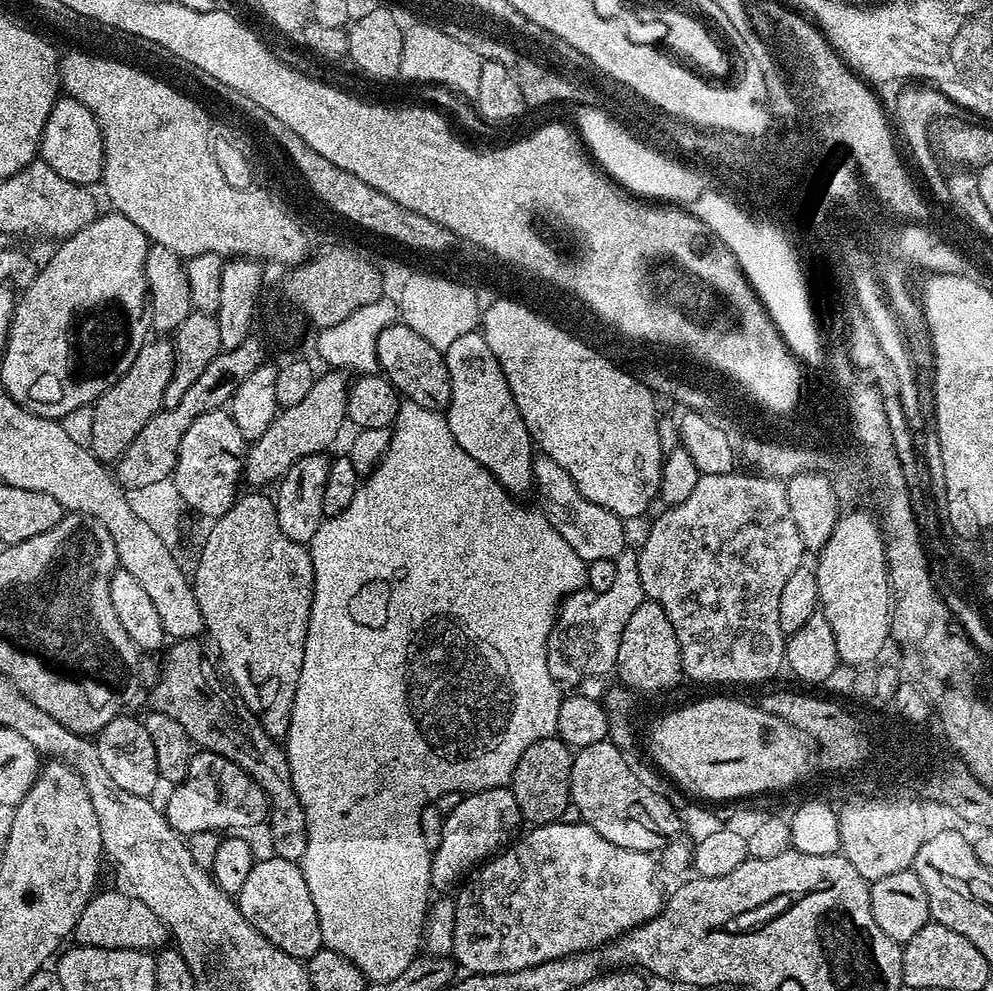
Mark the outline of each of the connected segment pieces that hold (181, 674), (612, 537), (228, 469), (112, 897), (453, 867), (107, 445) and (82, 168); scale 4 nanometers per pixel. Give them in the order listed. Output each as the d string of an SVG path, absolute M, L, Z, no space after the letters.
M196 638L177 640L163 649L164 665L152 688L151 711L170 714L170 718L174 718L174 722L186 730L197 749L222 754L222 758L246 770L246 774L258 782L260 789L269 798L266 828L272 831L275 855L283 860L303 861L308 841L308 823L302 802L294 790L288 753L274 737L266 734L260 718L238 702L237 697L226 687L225 681L216 677L211 662L204 657L204 648L200 642Z
M540 454L533 459L532 464L533 483L536 485L536 494L540 496L540 510L547 521L550 522L562 538L566 538L570 550L578 554L585 562L589 560L615 560L621 552L625 551L624 528L625 521L598 506L598 502L590 502L578 490L574 478L566 474L566 470L554 462L549 456Z
M225 409L210 410L210 414L202 414L202 418L196 419L182 438L178 462L171 475L178 486L183 507L193 508L198 515L207 518L226 514L238 499L236 487L242 484L249 447L249 441L245 440L242 430L234 426L234 418Z
M97 891L90 902L86 902L86 910L78 914L78 922L74 926L71 939L81 948L129 948L152 952L169 943L168 928L137 896L124 892Z
M511 787L467 793L450 815L444 818L442 842L438 850L431 852L433 889L448 890L456 879L459 881L481 862L487 861L497 850L503 849L517 835L516 827L519 824L522 824L522 817Z
M152 339L156 340L150 341L149 344L141 343L138 358L134 358L130 370L126 370L126 374L122 374L122 378L118 378L118 382L114 382L114 386L110 386L110 390L102 393L95 404L91 405L94 426L90 430L90 447L94 455L102 461L119 460L120 455L126 450L126 446L130 446L130 442L134 442L134 438L138 438L138 430L142 430L142 426L146 426L146 422L150 422L150 418L154 418L154 414L164 407L166 386L169 385L170 378L175 372L176 349L171 339Z
M64 94L57 98L42 132L38 156L50 170L62 174L66 182L85 186L92 186L95 180L97 183L104 174L104 139L94 113L73 96Z

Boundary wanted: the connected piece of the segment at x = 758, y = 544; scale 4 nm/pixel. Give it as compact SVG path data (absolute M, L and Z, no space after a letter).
M739 470L701 476L698 486L694 486L686 502L665 507L665 512L649 526L648 533L644 536L644 545L638 548L638 574L642 577L645 597L658 602L662 610L666 610L666 618L670 618L670 626L674 626L674 634L678 634L678 646L687 679L697 680L700 684L756 684L759 680L770 679L779 668L785 667L786 633L778 622L778 602L782 599L782 589L786 587L790 574L794 574L794 570L798 570L805 563L806 549L802 534L798 534L798 526L794 526L794 517L790 514L790 502L786 502L784 485L783 479L759 474L743 476Z

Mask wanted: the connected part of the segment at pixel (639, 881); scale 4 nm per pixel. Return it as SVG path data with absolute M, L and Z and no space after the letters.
M564 823L529 827L524 837L521 835L499 854L493 855L468 878L473 880L465 879L464 889L455 893L456 913L450 956L465 973L502 974L538 966L566 954L599 950L609 940L653 920L664 908L666 891L653 853L614 846L614 842L606 842L598 830L586 823Z

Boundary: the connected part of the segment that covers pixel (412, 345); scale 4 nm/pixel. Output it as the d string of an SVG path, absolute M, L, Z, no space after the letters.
M403 322L386 326L378 334L377 362L384 379L394 385L401 397L418 406L426 406L426 410L444 412L447 409L450 402L450 374L446 370L444 353L441 349L430 346L422 334L410 330L410 326Z

